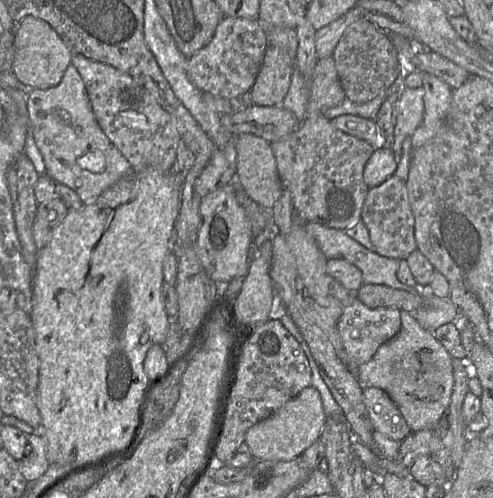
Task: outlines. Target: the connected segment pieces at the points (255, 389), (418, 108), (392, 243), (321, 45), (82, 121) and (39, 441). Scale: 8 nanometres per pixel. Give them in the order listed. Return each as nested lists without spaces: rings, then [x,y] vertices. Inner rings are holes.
[[[279,319],[255,326],[240,358],[237,381],[227,409],[223,434],[217,447],[217,462],[227,463],[245,442],[249,428],[268,418],[288,400],[311,384],[308,360],[292,334]]]
[[[423,86],[415,89],[404,88],[396,103],[397,119],[392,146],[396,163],[402,155],[404,139],[409,136],[412,137],[423,122],[425,93]]]
[[[395,174],[378,186],[369,189],[365,198],[361,219],[367,227],[374,251],[378,254],[406,259],[416,250],[415,219],[411,210],[406,182]]]
[[[354,6],[337,20],[316,31],[315,50],[318,60],[333,56],[347,28],[363,18],[359,7]]]
[[[73,64],[68,65],[57,85],[46,89],[31,89],[27,97],[27,108],[32,135],[42,155],[45,173],[56,183],[73,189],[83,204],[94,202],[106,189],[133,172],[128,160],[99,126],[83,80]]]
[[[35,432],[27,434],[27,440],[28,453],[25,450],[25,456],[17,463],[24,478],[30,482],[38,480],[47,471],[50,464],[46,457],[44,437],[39,432]]]

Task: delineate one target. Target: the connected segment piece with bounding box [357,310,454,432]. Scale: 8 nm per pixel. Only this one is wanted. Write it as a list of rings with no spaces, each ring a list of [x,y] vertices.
[[[400,310],[401,329],[357,370],[363,387],[384,390],[398,407],[411,432],[433,428],[445,415],[454,387],[453,358],[410,312]]]

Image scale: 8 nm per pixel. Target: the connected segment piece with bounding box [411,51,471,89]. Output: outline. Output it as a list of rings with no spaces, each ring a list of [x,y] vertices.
[[[418,51],[411,59],[414,70],[430,73],[452,89],[462,86],[471,74],[453,61],[433,51]]]

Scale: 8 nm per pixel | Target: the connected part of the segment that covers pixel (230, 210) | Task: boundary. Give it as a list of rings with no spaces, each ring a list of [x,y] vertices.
[[[224,186],[200,200],[200,226],[196,240],[199,260],[208,276],[218,285],[246,277],[250,266],[251,223],[238,203],[232,186]]]

